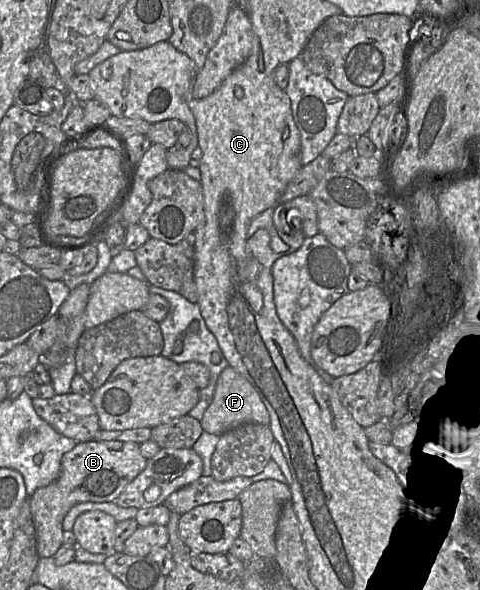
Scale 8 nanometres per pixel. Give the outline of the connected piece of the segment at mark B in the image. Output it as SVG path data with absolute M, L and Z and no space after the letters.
M117 440L81 442L64 454L59 478L29 497L39 557L54 557L62 547L62 523L72 507L85 502L115 502L126 486L144 471L147 462L140 452L140 444Z

